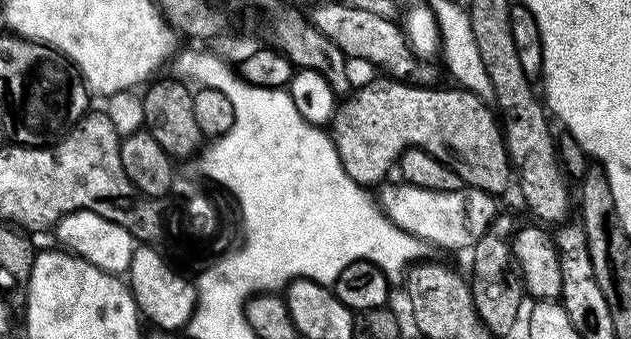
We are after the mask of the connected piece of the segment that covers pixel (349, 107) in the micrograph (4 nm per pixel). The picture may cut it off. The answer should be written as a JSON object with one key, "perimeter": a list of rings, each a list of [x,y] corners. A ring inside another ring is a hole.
{"perimeter":[[[394,78],[382,79],[383,80],[371,80],[368,84],[361,85],[360,88],[358,85],[358,87],[344,99],[348,100],[345,101],[344,104],[342,101],[342,103],[335,108],[334,115],[329,121],[329,135],[331,139],[335,141],[335,149],[341,158],[341,166],[345,170],[345,174],[349,174],[349,178],[353,178],[353,182],[357,182],[360,186],[372,186],[371,184],[375,184],[375,186],[382,185],[384,181],[388,179],[387,171],[389,171],[390,168],[392,171],[392,169],[396,167],[397,161],[399,157],[403,155],[404,150],[407,148],[420,148],[437,158],[442,164],[449,166],[453,170],[457,170],[457,174],[466,186],[480,188],[492,194],[500,194],[499,192],[505,191],[506,188],[510,186],[511,180],[513,184],[513,165],[508,159],[504,130],[501,127],[500,121],[497,119],[496,113],[493,111],[492,105],[488,103],[488,101],[483,100],[481,97],[478,97],[477,94],[467,91],[464,87],[460,86],[452,86],[453,88],[427,88],[431,86],[424,86],[419,82],[404,82]]]}

